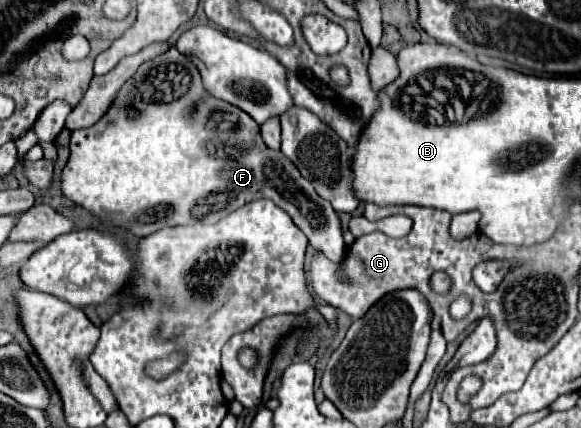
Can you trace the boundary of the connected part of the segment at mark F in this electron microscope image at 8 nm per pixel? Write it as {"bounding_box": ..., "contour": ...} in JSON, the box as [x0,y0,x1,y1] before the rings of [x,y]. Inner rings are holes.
{"bounding_box":[60,47,346,263],"contour":[[[176,47],[142,63],[136,75],[122,85],[116,101],[96,125],[72,131],[70,159],[60,173],[60,189],[66,199],[84,207],[102,223],[110,223],[134,237],[150,235],[162,227],[216,223],[234,209],[266,197],[292,217],[314,251],[324,253],[334,263],[346,255],[342,223],[330,203],[314,191],[312,183],[300,175],[282,151],[270,151],[262,143],[260,127],[250,115],[204,91],[194,63]]]}

